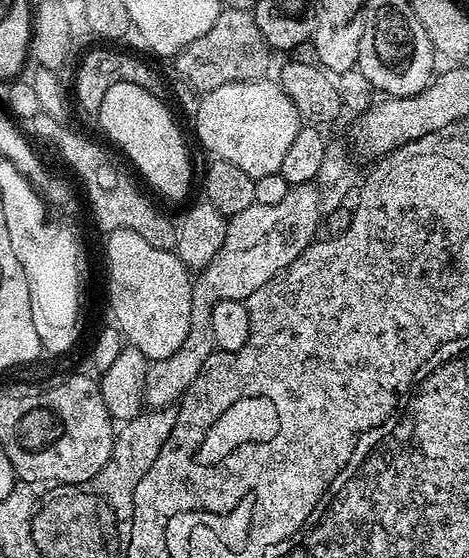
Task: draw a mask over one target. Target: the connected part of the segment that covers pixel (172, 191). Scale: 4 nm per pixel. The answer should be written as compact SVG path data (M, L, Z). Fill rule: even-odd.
M115 82L115 86L103 94L95 120L105 131L104 139L137 167L136 175L146 185L149 183L159 195L169 200L181 200L193 184L193 164L189 161L185 136L165 102L162 97L143 90L143 86L135 86L135 82Z

